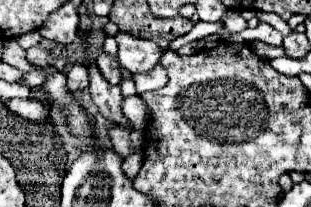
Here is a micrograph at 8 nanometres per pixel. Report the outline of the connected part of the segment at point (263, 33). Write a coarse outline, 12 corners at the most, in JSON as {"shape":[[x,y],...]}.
{"shape":[[258,24],[230,36],[225,42],[243,44],[264,40],[282,44],[282,36],[270,24]]}

